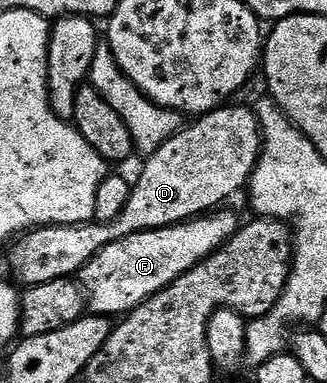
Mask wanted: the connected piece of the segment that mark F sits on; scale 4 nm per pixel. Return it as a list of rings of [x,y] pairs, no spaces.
[[[215,210],[169,228],[154,228],[148,232],[134,232],[117,242],[109,242],[77,273],[83,289],[85,308],[90,315],[119,318],[141,306],[153,294],[165,290],[181,274],[193,270],[205,258],[222,248],[240,228],[238,220],[227,210]]]

